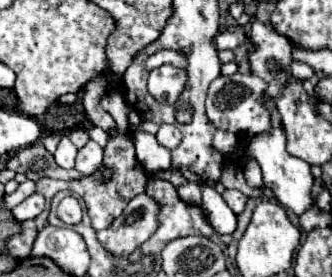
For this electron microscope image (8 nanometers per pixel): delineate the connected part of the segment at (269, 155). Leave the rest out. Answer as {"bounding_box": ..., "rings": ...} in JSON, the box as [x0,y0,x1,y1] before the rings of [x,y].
{"bounding_box":[227,100,313,214],"rings":[[[267,100],[265,108],[271,114],[271,128],[267,132],[261,132],[261,134],[247,134],[245,138],[239,138],[235,152],[229,154],[227,162],[235,162],[241,168],[245,168],[245,164],[249,160],[255,160],[261,166],[261,170],[263,170],[263,182],[265,182],[265,186],[269,190],[273,190],[273,194],[277,196],[279,204],[291,208],[295,214],[303,214],[313,204],[313,200],[311,200],[311,186],[313,186],[311,166],[307,162],[303,162],[301,158],[291,156],[285,150],[287,136],[285,136],[283,124],[281,124],[281,116],[279,116],[279,112],[275,108],[275,100]]]}

